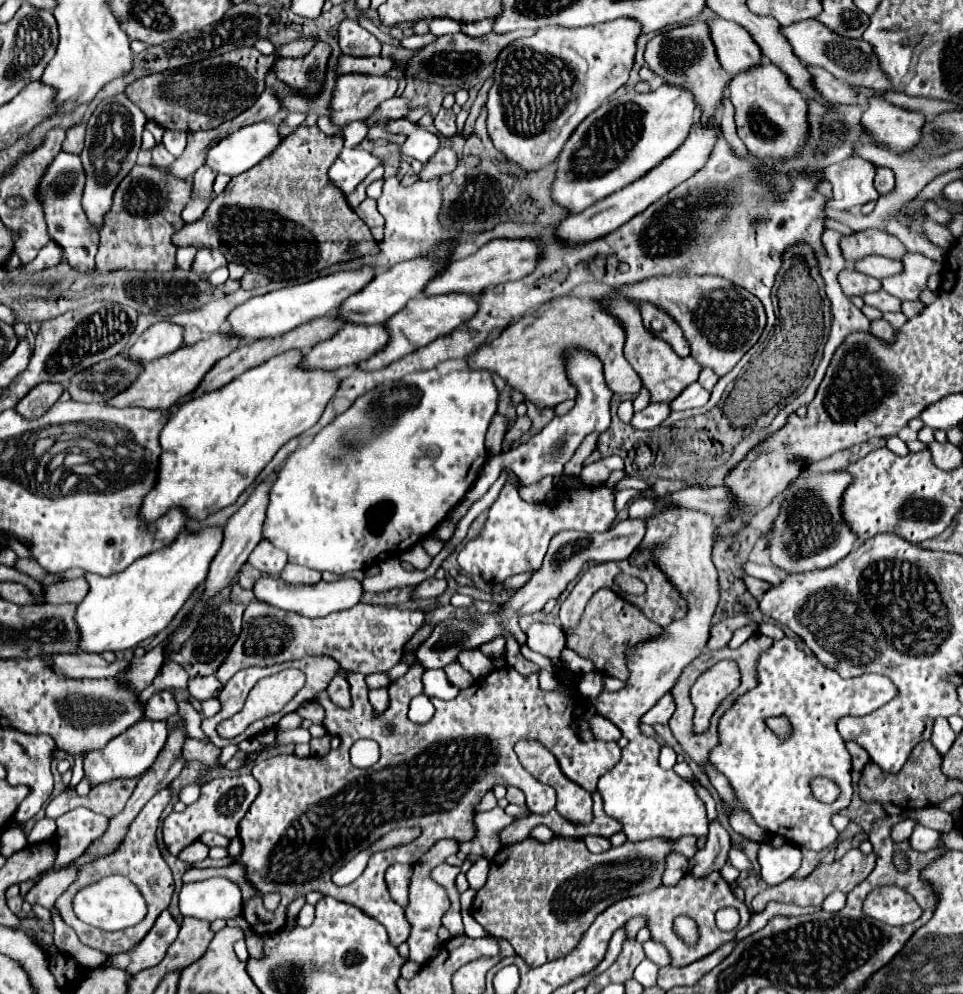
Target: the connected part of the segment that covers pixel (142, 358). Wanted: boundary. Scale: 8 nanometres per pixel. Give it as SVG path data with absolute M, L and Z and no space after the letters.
M156 323L148 327L136 343L128 349L126 359L132 359L132 363L138 363L140 367L152 359L158 359L162 355L168 355L176 351L182 343L182 327L174 323Z

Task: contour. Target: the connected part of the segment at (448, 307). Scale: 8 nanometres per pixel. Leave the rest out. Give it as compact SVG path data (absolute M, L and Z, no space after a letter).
M420 293L416 299L412 299L412 303L408 303L408 307L404 307L404 311L398 311L392 319L388 319L388 335L392 335L392 339L388 339L388 347L384 347L384 351L376 351L376 355L372 355L368 363L358 363L358 367L364 367L364 371L378 371L380 367L386 367L388 363L394 363L396 359L428 345L436 337L452 333L460 323L468 321L474 313L476 313L476 297L454 293L426 297Z

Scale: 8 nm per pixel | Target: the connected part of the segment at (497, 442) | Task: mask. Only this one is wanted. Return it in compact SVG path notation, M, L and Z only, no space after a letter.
M496 413L488 427L488 433L486 433L486 447L488 447L490 455L498 455L502 451L504 433L506 433L506 419Z

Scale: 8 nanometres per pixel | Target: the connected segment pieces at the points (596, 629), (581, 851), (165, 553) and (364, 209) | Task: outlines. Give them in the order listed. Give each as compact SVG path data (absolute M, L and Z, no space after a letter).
M602 587L586 603L584 615L580 619L580 627L576 627L576 631L564 631L564 633L566 633L566 647L576 651L584 659L590 659L598 673L626 681L628 677L626 649L642 639L658 635L660 631L662 629L650 619L646 619L636 605L628 603L626 599L620 599L620 595L614 593L612 589Z
M554 837L548 843L538 843L534 839L524 839L500 849L500 853L490 861L490 873L486 885L476 893L472 901L470 915L494 937L508 939L516 951L530 967L540 967L548 961L566 957L576 949L576 943L582 939L584 931L592 925L598 913L602 913L612 903L640 895L656 889L662 883L664 857L670 851L684 851L686 857L696 853L696 837L684 837L682 841L668 843L664 839L648 841L626 841L620 847L612 847L600 855L594 855L586 849L582 839Z
M202 529L200 533L182 531L172 545L154 555L134 561L122 573L100 577L86 573L90 591L76 607L74 619L80 631L84 653L124 651L160 633L186 603L190 593L204 583L208 567L222 543L222 529Z
M366 199L360 207L354 209L356 215L368 225L368 227L382 227L384 225L384 217L376 211L376 201L374 199Z

